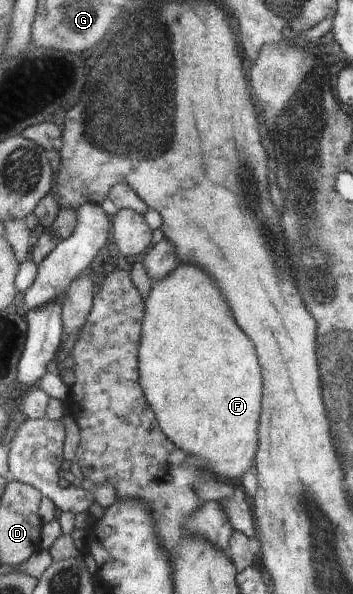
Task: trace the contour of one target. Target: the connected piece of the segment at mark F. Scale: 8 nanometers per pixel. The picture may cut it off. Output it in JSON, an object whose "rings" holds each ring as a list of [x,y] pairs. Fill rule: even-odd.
{"rings":[[[178,264],[178,268],[173,270],[169,276],[165,276],[165,280],[161,278],[159,282],[154,282],[154,286],[145,301],[145,318],[142,322],[142,340],[141,347],[138,352],[138,370],[141,372],[141,384],[143,393],[147,392],[147,402],[151,404],[151,408],[155,408],[155,416],[159,416],[159,426],[163,428],[163,432],[167,432],[167,436],[171,441],[175,440],[175,444],[179,444],[179,448],[189,450],[193,456],[203,458],[207,464],[201,466],[213,470],[219,476],[225,476],[229,480],[233,478],[241,478],[245,470],[251,468],[253,458],[255,458],[255,450],[259,448],[259,420],[261,420],[261,406],[263,406],[263,372],[261,366],[257,362],[257,354],[255,354],[255,346],[251,342],[251,338],[247,338],[247,334],[235,324],[229,304],[225,302],[221,288],[217,286],[217,282],[199,266],[195,264]]]}

